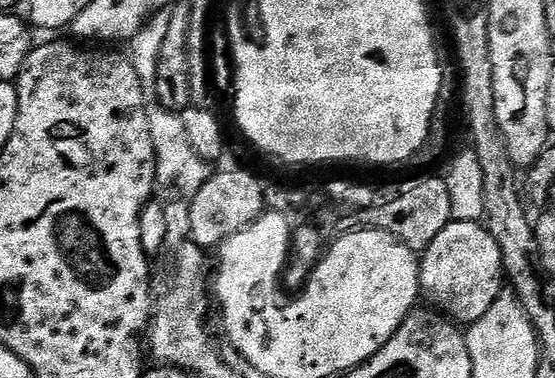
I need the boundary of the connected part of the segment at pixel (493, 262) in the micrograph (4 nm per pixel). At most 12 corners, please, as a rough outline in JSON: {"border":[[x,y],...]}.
{"border":[[477,221],[426,249],[421,294],[464,325],[504,289],[501,249]]}

